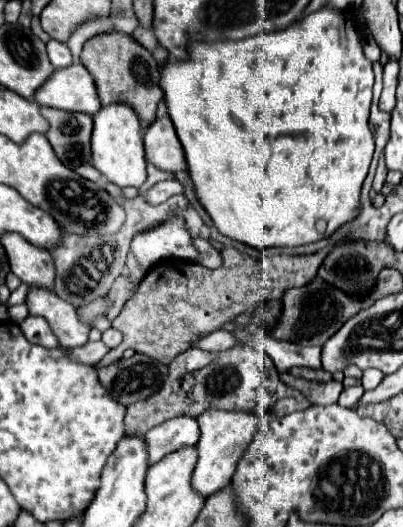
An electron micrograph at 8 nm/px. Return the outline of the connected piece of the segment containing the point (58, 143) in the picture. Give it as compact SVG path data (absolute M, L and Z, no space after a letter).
M41 108L41 114L49 122L47 140L53 146L57 158L81 178L91 182L99 182L103 178L101 172L91 170L91 132L93 118L81 112L65 112L57 108Z

